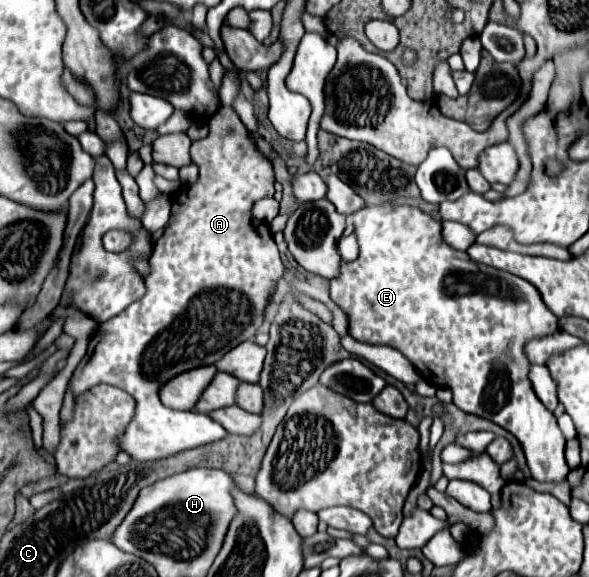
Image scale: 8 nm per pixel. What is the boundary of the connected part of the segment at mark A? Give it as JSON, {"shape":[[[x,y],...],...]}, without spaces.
{"shape":[[[220,106],[220,110],[208,122],[210,132],[206,138],[192,142],[192,160],[200,168],[200,180],[194,186],[182,188],[170,196],[172,216],[162,238],[158,238],[150,256],[150,274],[144,278],[146,294],[132,302],[118,316],[102,322],[94,334],[88,354],[74,370],[70,386],[74,396],[86,392],[96,384],[112,384],[126,390],[136,400],[134,420],[128,424],[122,436],[122,450],[134,460],[150,462],[186,452],[202,444],[224,440],[228,432],[212,420],[208,414],[170,410],[160,402],[162,384],[170,378],[192,370],[196,366],[216,364],[234,346],[254,340],[258,326],[262,324],[264,306],[274,290],[276,280],[284,274],[278,246],[272,238],[270,226],[250,216],[250,208],[256,200],[274,196],[274,170],[272,162],[266,160],[254,146],[252,136],[240,122],[232,106]]]}

